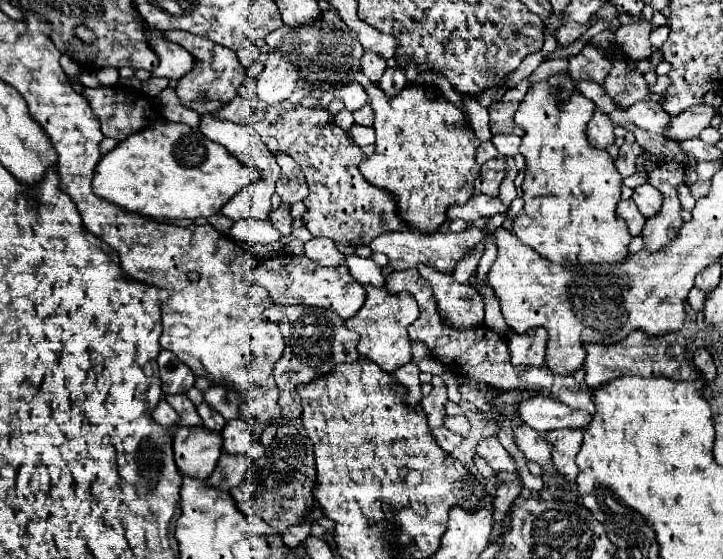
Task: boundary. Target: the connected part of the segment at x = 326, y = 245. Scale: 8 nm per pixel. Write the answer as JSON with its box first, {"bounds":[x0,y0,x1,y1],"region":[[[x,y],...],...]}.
{"bounds":[305,238,345,266],"region":[[[313,238],[305,242],[305,252],[309,260],[317,262],[319,266],[339,266],[345,262],[345,254],[335,248],[335,242],[329,238]]]}

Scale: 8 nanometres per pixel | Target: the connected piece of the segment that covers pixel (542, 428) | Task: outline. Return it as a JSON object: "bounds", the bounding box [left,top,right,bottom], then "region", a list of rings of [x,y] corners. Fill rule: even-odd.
{"bounds":[517,396,591,434],"region":[[[543,396],[521,400],[517,412],[525,424],[529,424],[541,434],[565,426],[585,428],[591,422],[589,414],[581,414],[577,410],[571,410],[569,406],[563,406],[561,402],[555,402],[553,398],[543,398]]]}

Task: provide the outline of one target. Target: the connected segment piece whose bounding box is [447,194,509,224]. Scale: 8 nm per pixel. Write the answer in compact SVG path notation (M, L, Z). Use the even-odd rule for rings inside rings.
M477 194L477 196L471 196L467 204L463 206L451 206L447 210L447 218L449 220L455 220L455 218L461 218L469 224L473 222L479 222L481 218L489 218L497 212L507 212L509 208L503 206L499 202L499 198L491 198L491 196L485 196L485 194Z

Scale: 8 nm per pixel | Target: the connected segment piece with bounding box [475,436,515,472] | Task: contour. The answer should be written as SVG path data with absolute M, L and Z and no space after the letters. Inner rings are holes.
M493 436L483 438L483 440L477 444L475 452L477 452L477 456L485 458L487 464L489 464L495 472L499 472L499 470L515 470L513 458L511 458L509 452L501 446L501 442L499 442L497 438L493 438Z

